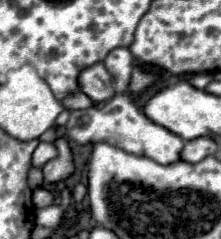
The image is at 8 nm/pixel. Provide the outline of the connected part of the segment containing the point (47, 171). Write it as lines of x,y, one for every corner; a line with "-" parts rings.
58,138
54,142
54,146
58,148
58,156
54,160
50,160
42,172
44,172
44,180
50,184
62,182
66,178
70,178
74,174
74,162
72,162
72,152
70,146
66,142
66,138

